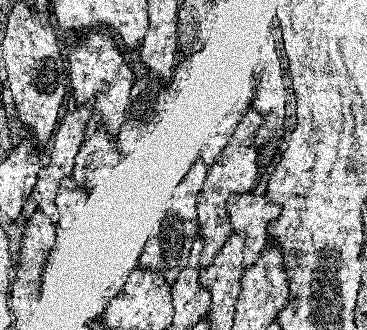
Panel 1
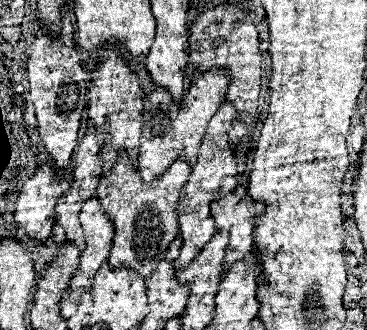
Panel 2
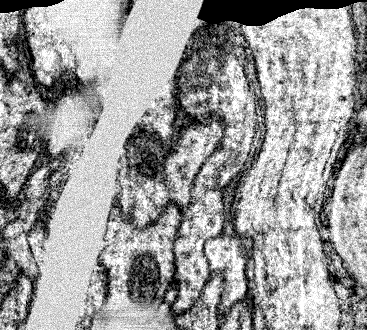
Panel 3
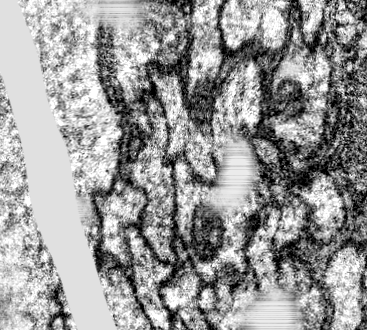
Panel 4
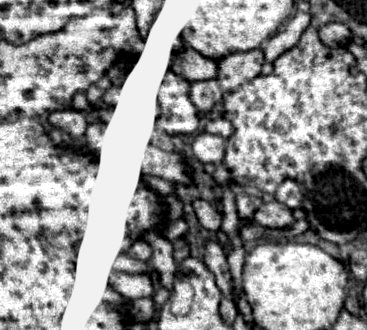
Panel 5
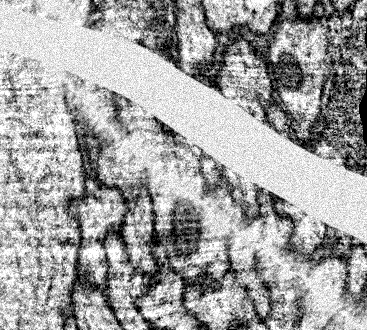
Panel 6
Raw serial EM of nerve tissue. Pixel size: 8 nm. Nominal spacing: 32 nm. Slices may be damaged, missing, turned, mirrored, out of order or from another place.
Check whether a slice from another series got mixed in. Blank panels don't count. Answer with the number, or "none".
5

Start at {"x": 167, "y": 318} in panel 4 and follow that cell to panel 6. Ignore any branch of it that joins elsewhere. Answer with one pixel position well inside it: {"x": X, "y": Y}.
{"x": 123, "y": 288}

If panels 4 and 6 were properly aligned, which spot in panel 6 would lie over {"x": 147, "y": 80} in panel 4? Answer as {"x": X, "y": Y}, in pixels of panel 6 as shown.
{"x": 110, "y": 101}

